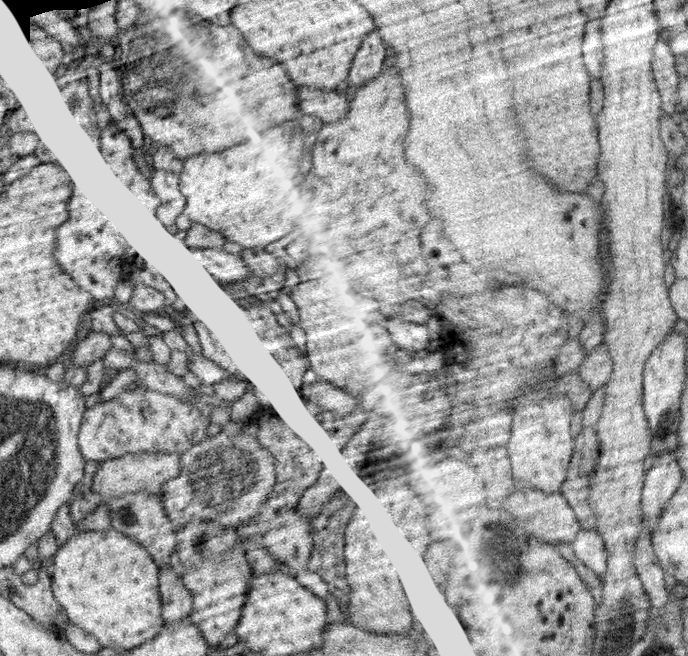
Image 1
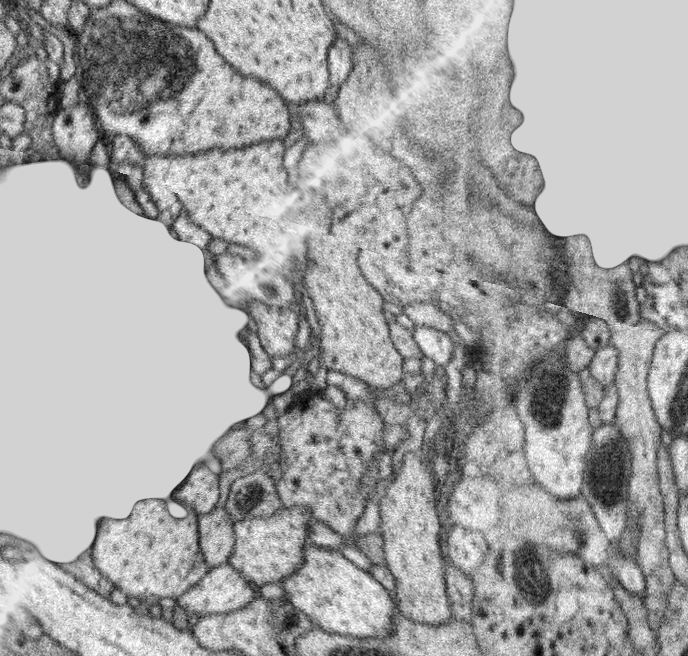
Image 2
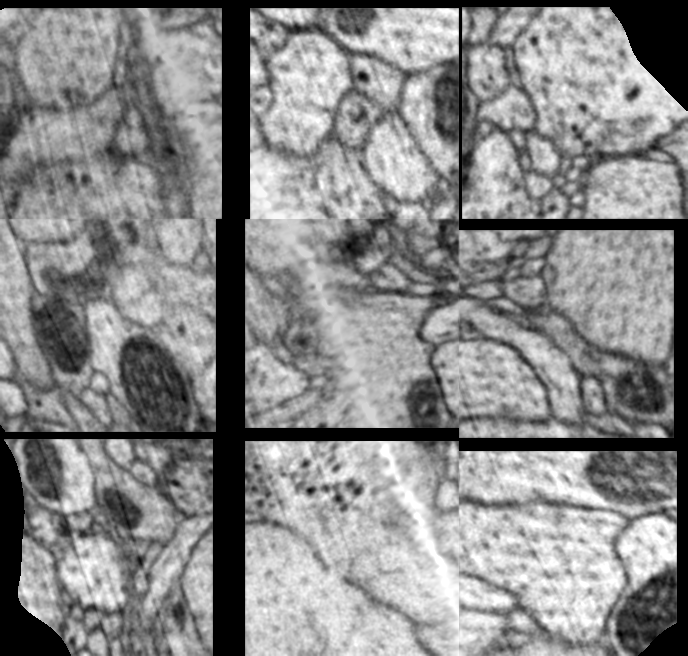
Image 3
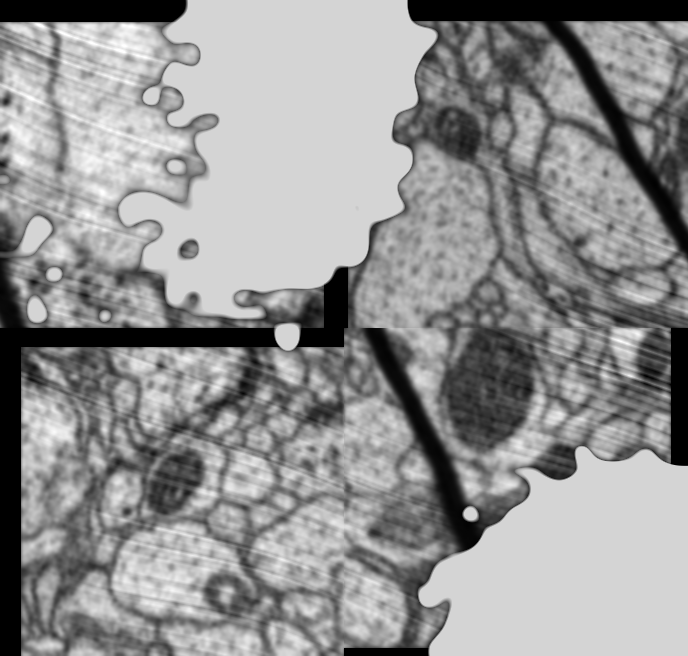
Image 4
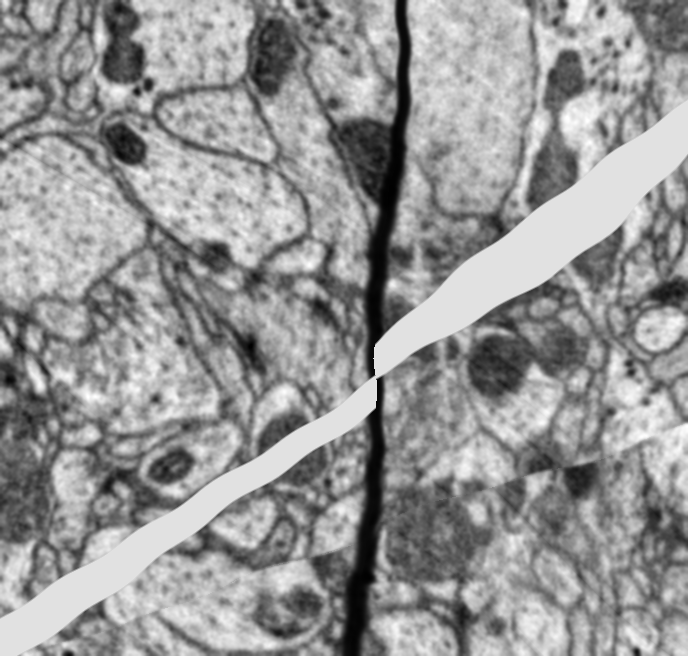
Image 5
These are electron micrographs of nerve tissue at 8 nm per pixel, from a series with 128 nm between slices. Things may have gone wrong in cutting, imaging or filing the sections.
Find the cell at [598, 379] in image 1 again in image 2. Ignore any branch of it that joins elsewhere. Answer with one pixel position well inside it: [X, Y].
[605, 366]

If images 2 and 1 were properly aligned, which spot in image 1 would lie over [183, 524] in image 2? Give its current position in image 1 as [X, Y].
[141, 565]

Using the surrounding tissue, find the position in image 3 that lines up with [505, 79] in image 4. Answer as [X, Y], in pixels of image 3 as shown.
[629, 455]

